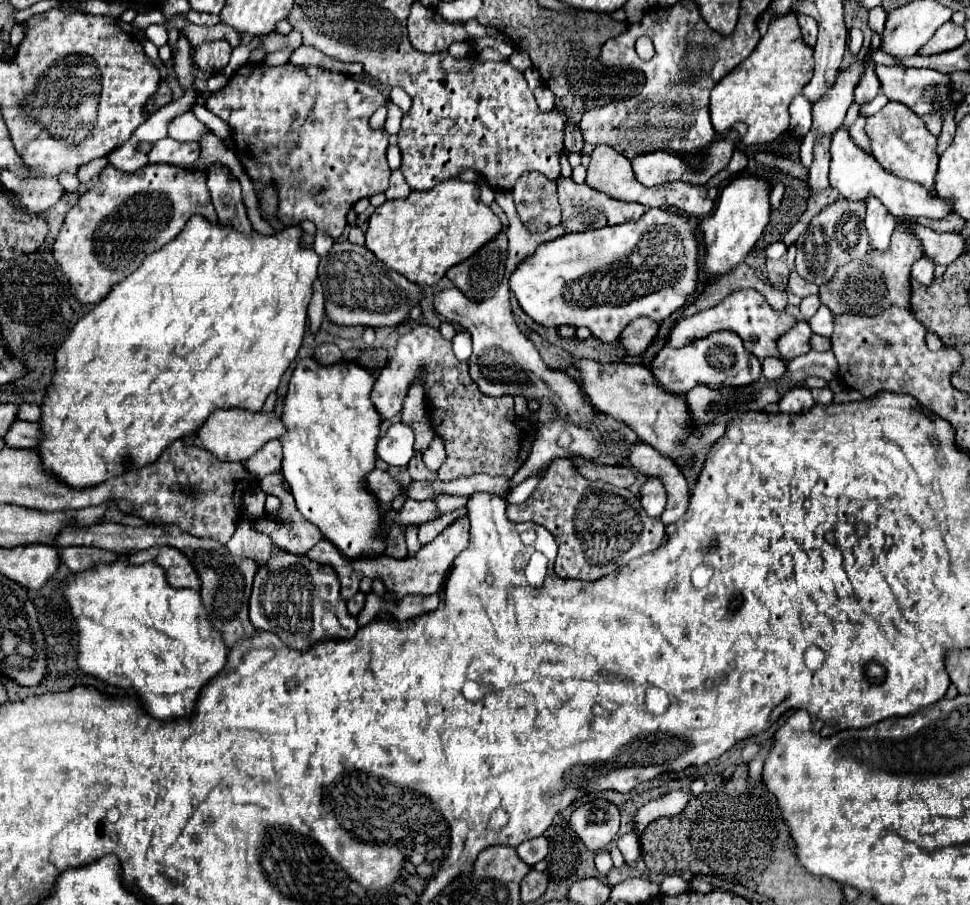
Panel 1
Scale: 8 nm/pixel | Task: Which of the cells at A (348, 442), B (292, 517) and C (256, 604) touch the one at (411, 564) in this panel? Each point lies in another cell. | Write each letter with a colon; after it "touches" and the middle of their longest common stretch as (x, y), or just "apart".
A: touches (349, 558)
B: touches (315, 544)
C: touches (334, 570)

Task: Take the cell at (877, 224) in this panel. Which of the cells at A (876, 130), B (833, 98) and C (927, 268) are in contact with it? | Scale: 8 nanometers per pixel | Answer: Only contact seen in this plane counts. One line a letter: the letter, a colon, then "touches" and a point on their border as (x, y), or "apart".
A: apart
B: apart
C: apart

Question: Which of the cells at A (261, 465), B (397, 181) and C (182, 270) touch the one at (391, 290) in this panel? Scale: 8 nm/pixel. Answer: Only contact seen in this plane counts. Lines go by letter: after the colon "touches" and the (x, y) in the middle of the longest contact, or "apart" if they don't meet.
A: apart
B: apart
C: touches (317, 267)

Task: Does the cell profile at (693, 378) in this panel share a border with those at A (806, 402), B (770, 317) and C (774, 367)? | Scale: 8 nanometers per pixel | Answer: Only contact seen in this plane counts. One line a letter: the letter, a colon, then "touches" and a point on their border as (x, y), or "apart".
A: apart
B: touches (716, 331)
C: touches (761, 367)

